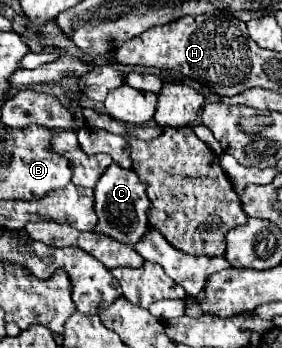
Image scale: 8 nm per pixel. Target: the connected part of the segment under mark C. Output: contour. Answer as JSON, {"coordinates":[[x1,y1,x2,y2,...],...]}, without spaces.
{"coordinates":[[112,162,106,174,96,184,94,198,96,198,94,210,98,216,98,224,94,228,96,232,108,234,124,244,136,244,142,238,144,230,148,228,148,210,152,204,150,198,146,196,146,186,138,180,134,170,120,168,116,162]]}

